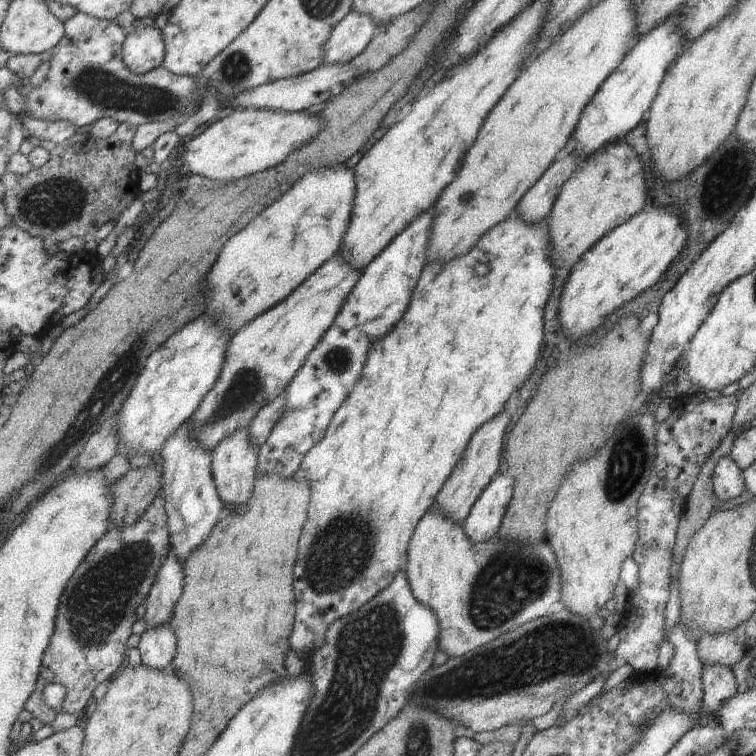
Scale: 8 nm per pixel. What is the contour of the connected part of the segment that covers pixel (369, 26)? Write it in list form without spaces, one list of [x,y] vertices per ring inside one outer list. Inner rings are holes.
[[[352,11],[337,24],[325,44],[325,63],[345,64],[357,58],[365,52],[377,30],[377,22],[371,16]]]

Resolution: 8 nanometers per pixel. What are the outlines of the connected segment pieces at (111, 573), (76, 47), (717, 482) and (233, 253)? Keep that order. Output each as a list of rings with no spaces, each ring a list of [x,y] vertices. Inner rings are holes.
[[[162,495],[153,501],[139,522],[110,528],[85,562],[77,567],[61,597],[55,633],[45,650],[36,689],[25,704],[33,717],[44,725],[56,722],[58,711],[43,700],[45,688],[53,682],[63,684],[67,690],[63,712],[81,714],[92,701],[93,690],[123,666],[129,650],[127,642],[133,634],[133,624],[137,622],[137,608],[148,599],[171,549],[172,535]]]
[[[79,12],[75,18],[67,20],[63,40],[52,48],[53,58],[50,62],[50,71],[47,80],[41,86],[32,86],[24,96],[27,102],[27,114],[41,118],[41,120],[67,120],[71,124],[89,126],[102,118],[115,118],[121,124],[130,122],[133,126],[149,122],[163,122],[175,120],[181,114],[181,121],[186,120],[189,114],[196,113],[202,105],[203,90],[198,78],[181,76],[167,70],[165,65],[144,75],[137,75],[129,70],[123,58],[123,40],[127,33],[117,24],[117,21],[99,20],[88,14]]]
[[[728,455],[719,458],[717,464],[715,464],[713,474],[711,474],[712,491],[715,500],[725,501],[739,496],[745,490],[741,474],[742,470],[739,470],[729,460]]]
[[[345,165],[321,168],[303,176],[287,194],[278,197],[247,228],[227,242],[221,258],[213,266],[213,274],[209,274],[210,292],[209,298],[205,298],[207,310],[204,314],[209,314],[219,328],[223,326],[229,330],[229,334],[234,335],[251,324],[255,318],[289,298],[313,273],[341,252],[345,234],[352,222],[356,196],[355,171],[345,168]]]

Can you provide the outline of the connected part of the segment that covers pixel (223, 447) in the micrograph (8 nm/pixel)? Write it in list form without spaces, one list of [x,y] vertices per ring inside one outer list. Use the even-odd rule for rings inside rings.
[[[251,425],[241,426],[221,440],[213,454],[213,474],[216,478],[218,493],[227,506],[247,504],[253,498],[257,482],[260,446],[253,440]]]

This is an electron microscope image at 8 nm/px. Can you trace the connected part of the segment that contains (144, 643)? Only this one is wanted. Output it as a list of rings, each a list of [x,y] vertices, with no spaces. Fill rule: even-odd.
[[[159,626],[140,635],[138,650],[140,651],[141,664],[155,670],[166,671],[177,648],[177,636],[170,626]]]

